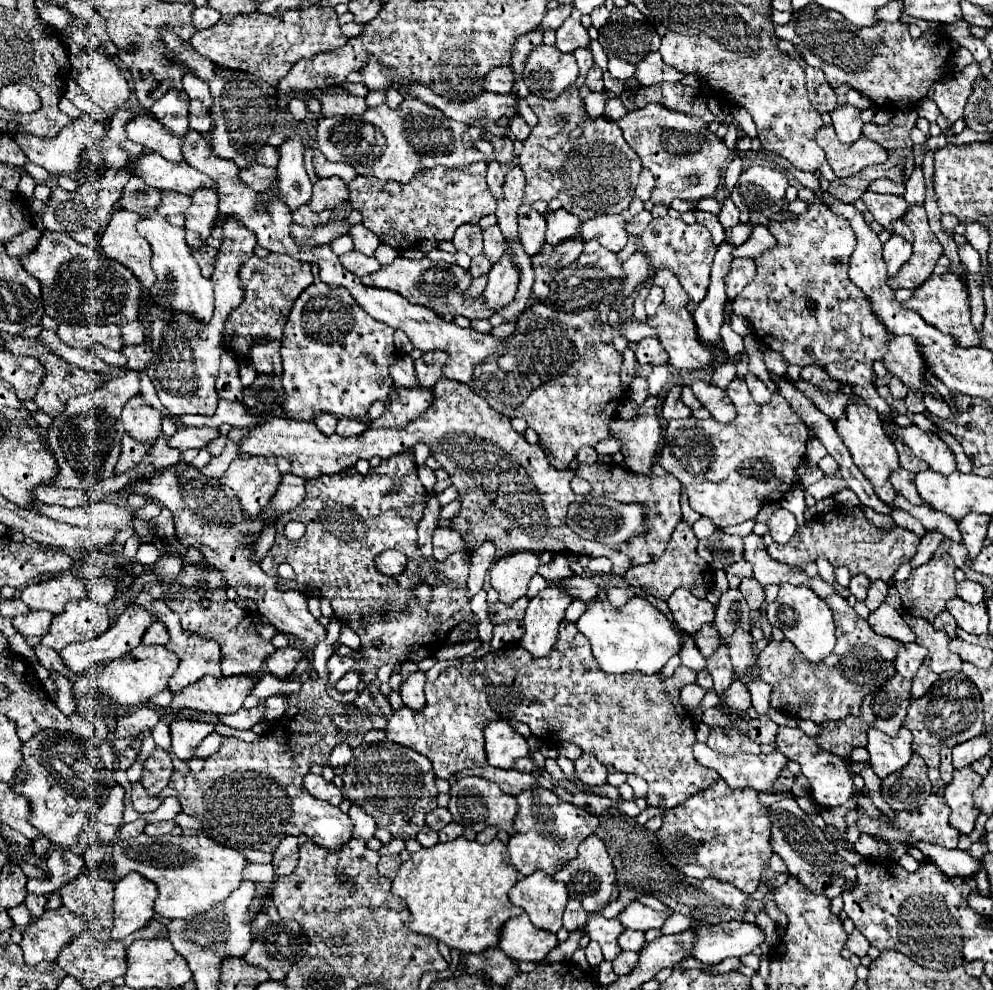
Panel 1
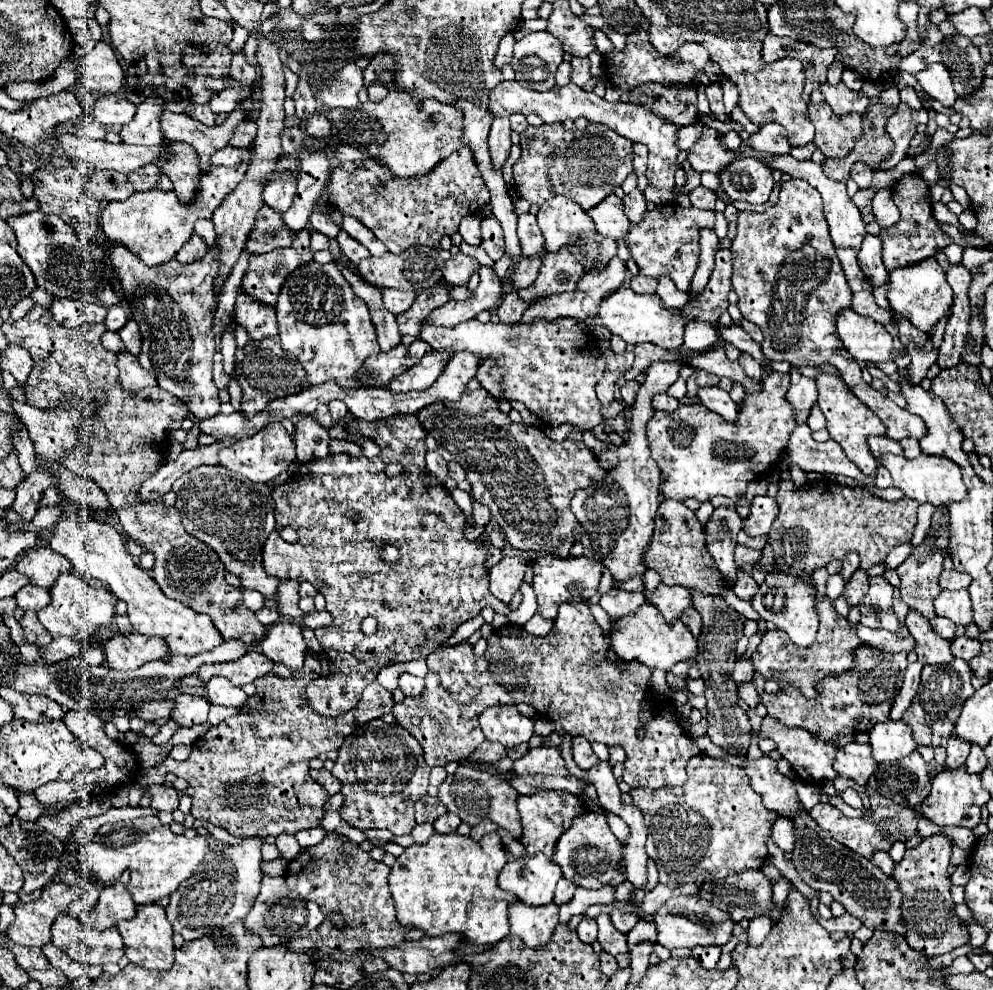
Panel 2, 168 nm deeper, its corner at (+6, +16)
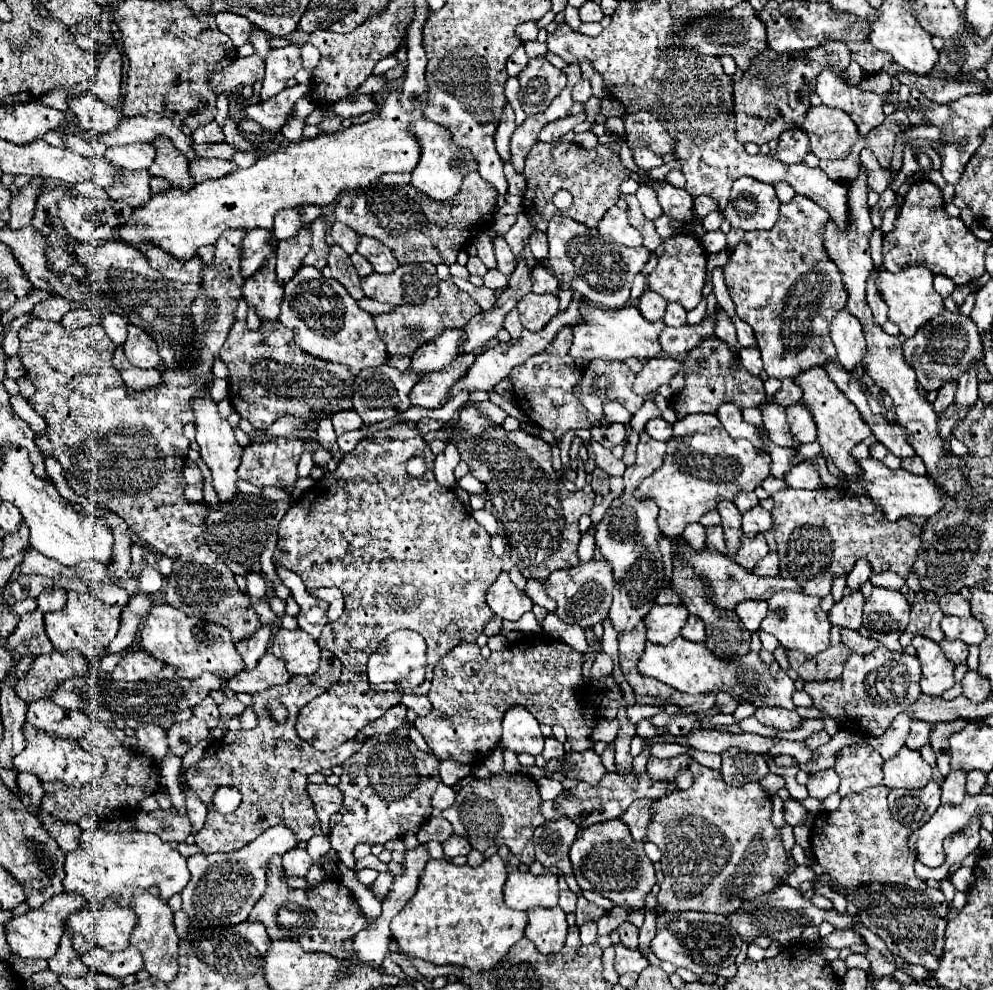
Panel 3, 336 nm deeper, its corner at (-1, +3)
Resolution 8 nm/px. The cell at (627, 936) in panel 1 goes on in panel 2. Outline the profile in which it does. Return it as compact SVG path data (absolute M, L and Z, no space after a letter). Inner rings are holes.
M613 910L611 912L611 920L613 920L613 926L619 930L619 932L623 932L623 934L627 934L635 924L637 924L637 916L633 916L633 914L627 914L627 912L621 912L621 910Z

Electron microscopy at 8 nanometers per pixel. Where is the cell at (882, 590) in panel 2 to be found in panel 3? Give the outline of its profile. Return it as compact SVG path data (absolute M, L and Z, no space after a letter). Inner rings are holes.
M874 587L864 603L864 627L870 637L886 645L890 651L902 651L898 639L910 617L910 603L900 591Z

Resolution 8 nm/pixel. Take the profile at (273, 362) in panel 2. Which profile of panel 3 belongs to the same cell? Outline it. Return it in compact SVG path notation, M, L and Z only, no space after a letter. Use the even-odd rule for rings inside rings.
M234 321L226 343L220 349L220 361L228 367L228 401L234 411L252 423L254 429L266 429L272 421L292 413L292 417L300 417L308 421L308 417L316 417L316 413L336 413L352 409L352 383L354 375L348 373L346 365L320 361L320 357L312 357L304 353L296 343L290 329L284 329L280 321L276 325L268 325L262 321L258 331L248 329L246 321Z

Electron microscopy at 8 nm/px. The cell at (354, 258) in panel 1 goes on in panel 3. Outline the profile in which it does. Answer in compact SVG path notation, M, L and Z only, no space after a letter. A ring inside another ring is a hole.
M354 253L354 255L350 255L350 259L352 259L352 265L356 267L356 273L360 275L360 277L366 277L366 275L370 275L374 269L372 269L372 265L360 255L360 253Z

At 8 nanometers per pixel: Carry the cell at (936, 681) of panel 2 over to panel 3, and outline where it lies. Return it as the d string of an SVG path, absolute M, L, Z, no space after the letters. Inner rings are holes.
M912 721L910 735L906 739L906 747L908 749L920 749L922 745L928 745L928 733L930 733L930 723Z

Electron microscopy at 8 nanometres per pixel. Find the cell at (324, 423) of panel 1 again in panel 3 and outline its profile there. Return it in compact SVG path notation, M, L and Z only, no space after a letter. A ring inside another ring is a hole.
M324 417L320 423L318 423L318 429L316 429L316 441L328 449L332 453L332 457L340 463L344 453L342 451L336 451L336 433L332 429L332 423L330 423L330 417Z

